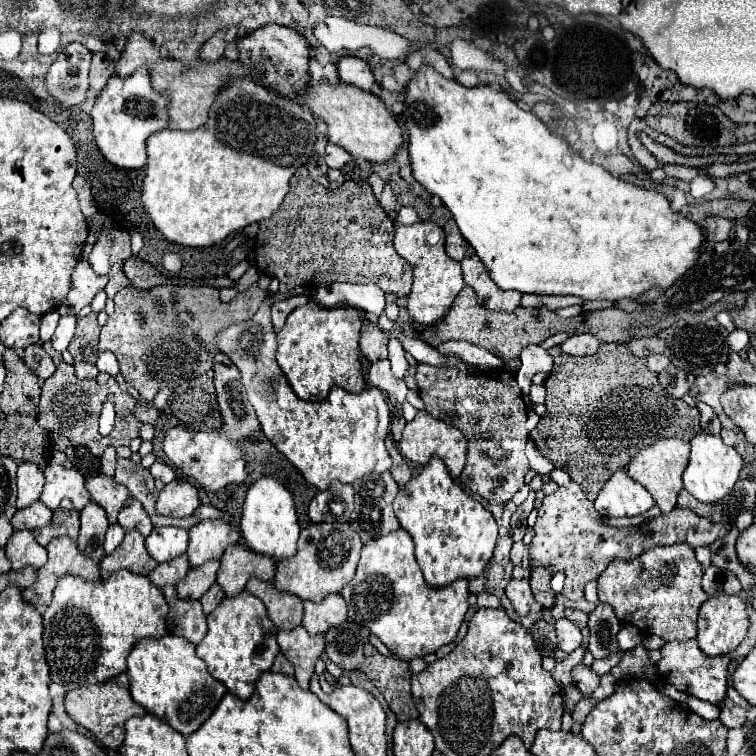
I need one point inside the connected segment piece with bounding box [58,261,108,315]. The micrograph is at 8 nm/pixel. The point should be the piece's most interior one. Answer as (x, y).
(85, 283)

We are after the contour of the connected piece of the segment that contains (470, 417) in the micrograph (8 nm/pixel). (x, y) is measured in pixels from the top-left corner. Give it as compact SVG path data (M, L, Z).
M420 363L416 381L424 399L424 409L432 417L460 429L468 439L468 459L460 483L488 503L508 503L512 495L524 487L524 475L528 471L528 459L524 455L528 443L528 433L524 429L526 405L516 377L506 369L468 373L464 367L450 369Z

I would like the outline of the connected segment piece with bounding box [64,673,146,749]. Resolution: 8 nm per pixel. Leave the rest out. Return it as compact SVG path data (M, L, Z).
M126 673L116 675L114 679L108 679L104 683L96 683L96 685L88 685L88 687L78 687L66 693L64 699L66 705L66 713L82 727L86 727L88 731L92 731L96 735L96 739L110 749L118 749L120 743L118 739L112 739L112 729L114 727L124 727L124 721L134 717L134 715L144 715L146 709L140 707L136 701L132 701L130 689L128 689L128 677Z

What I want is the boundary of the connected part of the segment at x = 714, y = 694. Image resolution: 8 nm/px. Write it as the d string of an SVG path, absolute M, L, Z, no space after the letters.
M696 639L688 641L670 641L662 649L662 661L658 663L658 671L664 675L668 683L672 683L676 689L690 693L698 699L710 701L714 705L722 703L726 699L726 689L728 689L728 655L718 655L718 657L708 657L698 649Z

